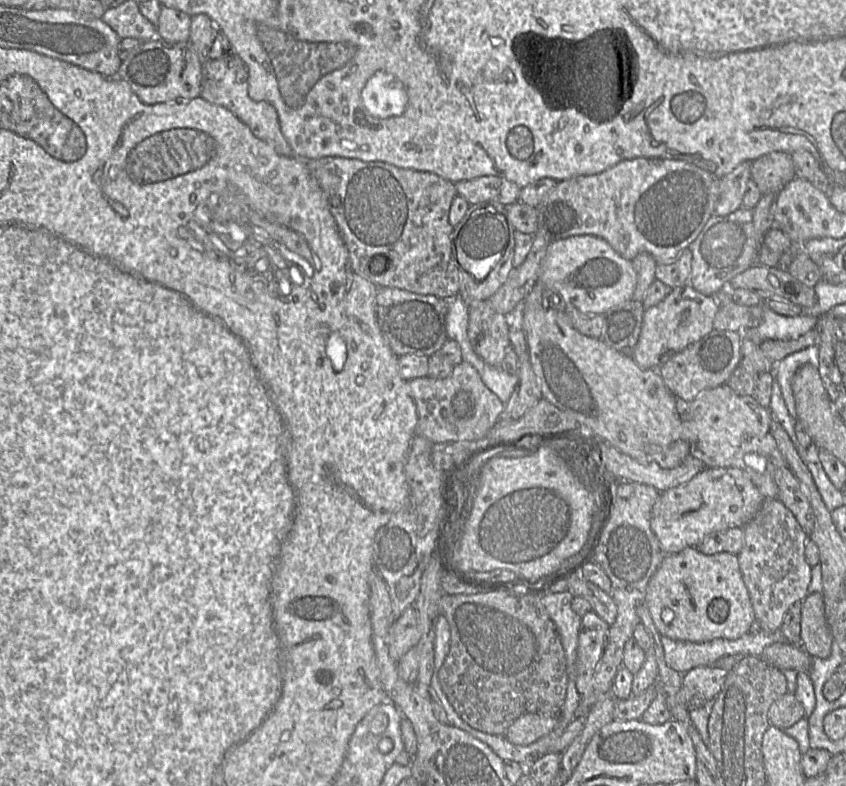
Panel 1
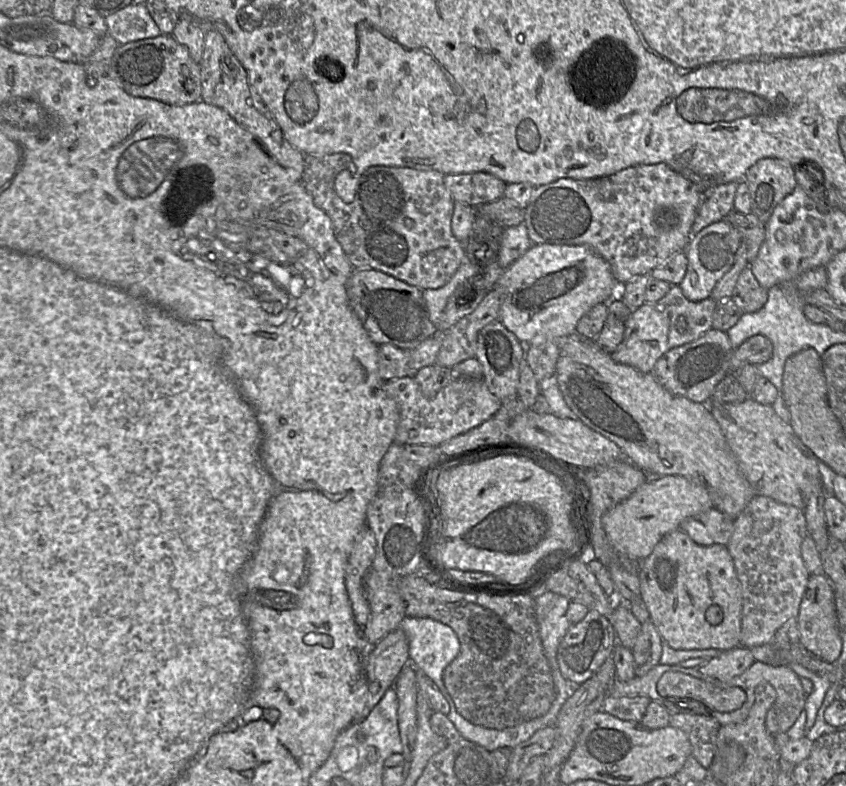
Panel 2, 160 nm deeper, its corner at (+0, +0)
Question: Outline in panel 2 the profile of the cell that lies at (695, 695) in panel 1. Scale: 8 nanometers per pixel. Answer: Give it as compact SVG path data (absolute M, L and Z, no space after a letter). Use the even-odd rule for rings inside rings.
M737 646L712 657L698 670L705 676L727 682L742 674L755 662L751 649Z

